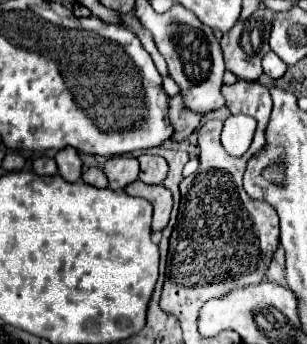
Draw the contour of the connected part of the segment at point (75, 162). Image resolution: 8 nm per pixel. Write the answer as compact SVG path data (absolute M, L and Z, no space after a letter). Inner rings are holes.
M63 148L57 152L55 156L55 162L59 166L59 174L67 180L67 182L77 182L81 178L81 172L83 172L83 162L77 154L75 148Z

